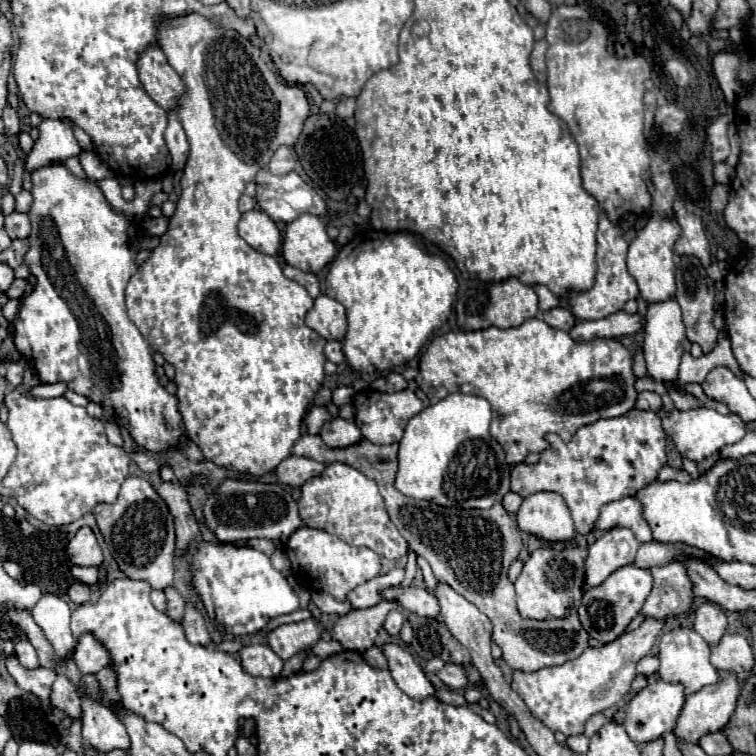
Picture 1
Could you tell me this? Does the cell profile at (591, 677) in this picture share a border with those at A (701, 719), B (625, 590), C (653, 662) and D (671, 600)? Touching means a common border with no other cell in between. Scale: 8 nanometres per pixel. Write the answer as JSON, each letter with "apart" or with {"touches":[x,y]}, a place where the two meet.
{"A":"apart","B":{"touches":[614,639]},"C":{"touches":[640,659]},"D":{"touches":[658,619]}}

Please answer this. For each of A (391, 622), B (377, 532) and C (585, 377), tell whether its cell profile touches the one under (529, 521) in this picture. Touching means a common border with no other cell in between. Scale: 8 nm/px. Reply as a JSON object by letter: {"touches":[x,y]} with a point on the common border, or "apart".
{"A":"apart","B":"apart","C":"apart"}

